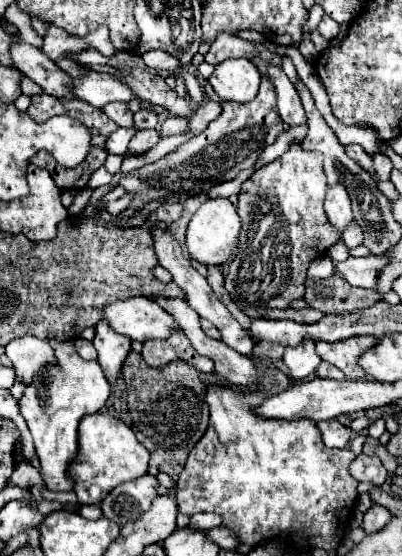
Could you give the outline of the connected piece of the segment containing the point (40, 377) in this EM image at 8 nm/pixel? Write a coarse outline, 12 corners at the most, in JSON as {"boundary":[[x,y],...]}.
{"boundary":[[72,340],[24,388],[20,412],[44,482],[72,490],[78,422],[110,396]]}

